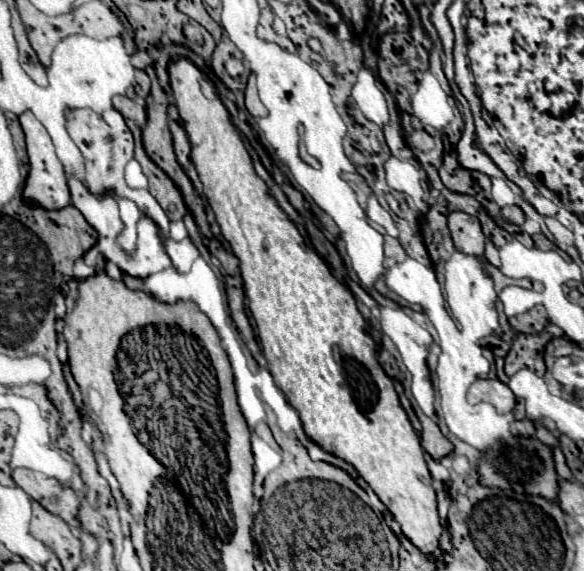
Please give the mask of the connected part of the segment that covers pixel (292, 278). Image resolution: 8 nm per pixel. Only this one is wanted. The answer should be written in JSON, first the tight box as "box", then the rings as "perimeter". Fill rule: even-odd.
{"box":[168,58,442,554],"perimeter":[[[180,58],[178,62],[170,64],[168,72],[182,126],[192,144],[190,158],[204,184],[204,196],[214,210],[222,236],[230,242],[232,254],[240,260],[248,308],[256,322],[262,354],[268,362],[268,370],[276,386],[284,392],[288,404],[300,414],[306,436],[316,442],[324,452],[330,452],[352,464],[390,510],[394,520],[400,524],[402,534],[422,554],[434,554],[438,548],[442,526],[438,520],[432,476],[428,472],[420,440],[412,430],[406,412],[400,406],[392,380],[386,376],[378,360],[374,362],[374,340],[368,334],[368,322],[358,312],[352,292],[330,274],[326,262],[310,246],[306,246],[296,226],[268,194],[268,186],[262,178],[256,176],[250,154],[246,152],[238,130],[228,118],[228,110],[224,108],[220,98],[208,100],[202,94],[202,72],[186,58]]]}

